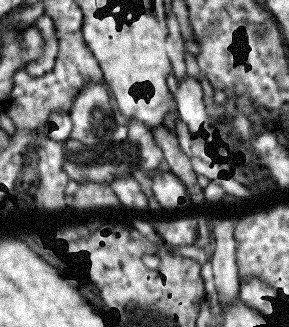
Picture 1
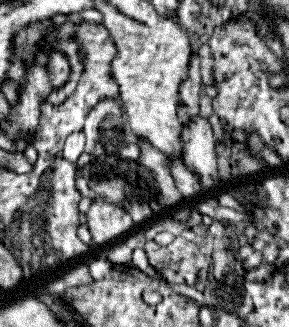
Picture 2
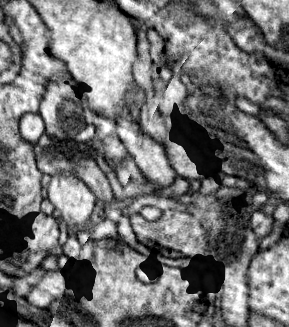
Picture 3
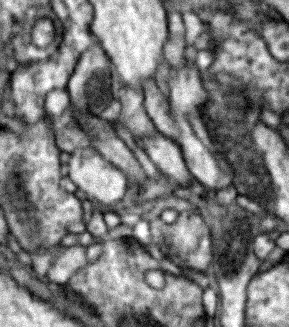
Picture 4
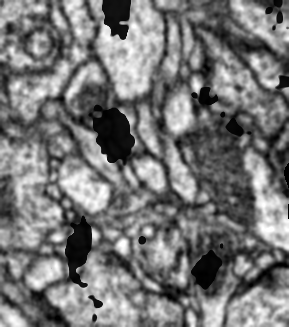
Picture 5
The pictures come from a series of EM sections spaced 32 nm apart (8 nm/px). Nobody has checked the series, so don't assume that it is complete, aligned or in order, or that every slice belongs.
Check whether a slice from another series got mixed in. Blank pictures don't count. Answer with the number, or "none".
none

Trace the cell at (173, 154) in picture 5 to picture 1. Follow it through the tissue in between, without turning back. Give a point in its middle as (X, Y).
(202, 160)

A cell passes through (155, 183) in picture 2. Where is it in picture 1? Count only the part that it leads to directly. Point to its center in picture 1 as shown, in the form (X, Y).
(106, 164)

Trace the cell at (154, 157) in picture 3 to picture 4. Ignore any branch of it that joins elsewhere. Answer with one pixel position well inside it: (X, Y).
(166, 155)

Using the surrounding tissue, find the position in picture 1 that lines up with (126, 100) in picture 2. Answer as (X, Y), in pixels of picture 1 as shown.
(110, 79)

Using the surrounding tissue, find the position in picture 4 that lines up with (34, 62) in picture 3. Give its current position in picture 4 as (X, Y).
(74, 37)

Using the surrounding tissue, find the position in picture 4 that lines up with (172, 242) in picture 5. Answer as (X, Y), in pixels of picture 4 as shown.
(193, 227)

